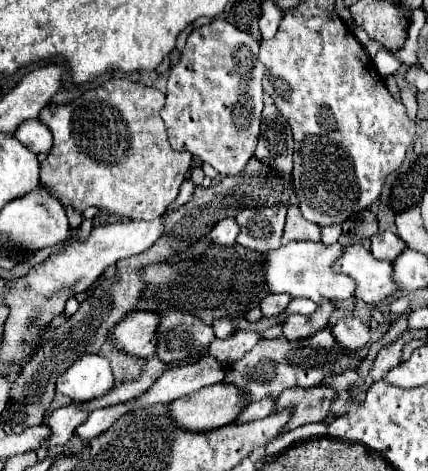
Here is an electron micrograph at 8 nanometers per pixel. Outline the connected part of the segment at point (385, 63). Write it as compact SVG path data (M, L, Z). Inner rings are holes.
M379 51L372 59L372 62L374 62L374 67L382 78L386 78L390 74L396 74L402 65L402 62L398 58L386 51Z

